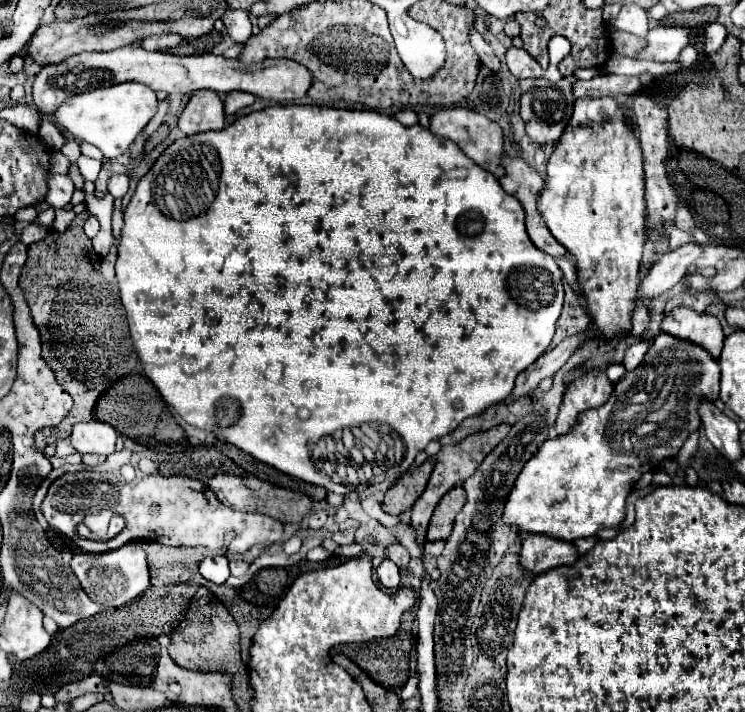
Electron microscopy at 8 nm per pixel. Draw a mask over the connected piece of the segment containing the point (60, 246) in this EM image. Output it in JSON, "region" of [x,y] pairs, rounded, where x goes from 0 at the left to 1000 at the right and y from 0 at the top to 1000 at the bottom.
{"region":[[[111,296],[95,310],[95,316],[85,327],[66,322],[66,327],[55,338],[39,344],[39,361],[31,375],[28,392],[26,392],[34,420],[39,426],[39,434],[42,434],[42,445],[55,468],[58,504],[71,518],[77,535],[87,544],[87,549],[93,549],[93,555],[101,563],[98,577],[90,583],[90,588],[75,600],[59,601],[47,610],[47,625],[52,632],[60,629],[62,621],[93,614],[101,594],[122,591],[133,555],[144,549],[160,529],[173,527],[184,515],[184,507],[187,507],[179,490],[179,482],[176,482],[168,434],[160,420],[160,403],[154,397],[144,397],[141,389],[136,386],[133,381],[136,361],[128,355],[122,336],[111,324],[111,313],[119,302],[122,302],[119,296]]]}

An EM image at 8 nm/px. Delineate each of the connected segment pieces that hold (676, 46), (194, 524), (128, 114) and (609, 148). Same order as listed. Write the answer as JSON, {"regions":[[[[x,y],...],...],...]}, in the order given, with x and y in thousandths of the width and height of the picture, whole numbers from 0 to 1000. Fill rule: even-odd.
{"regions":[[[[885,35],[871,44],[868,66],[855,77],[855,83],[871,86],[906,86],[911,74],[928,60],[922,38],[893,38]]],[[[87,664],[68,678],[66,692],[55,709],[66,737],[93,757],[98,757],[114,777],[141,777],[160,771],[173,760],[211,760],[219,765],[254,765],[254,768],[281,768],[297,774],[302,768],[305,779],[332,777],[342,765],[353,765],[356,774],[377,760],[377,732],[364,729],[361,723],[348,721],[321,721],[297,704],[289,701],[283,687],[275,678],[267,678],[254,670],[195,670],[184,681],[146,681],[138,673],[130,673],[130,664]],[[162,723],[170,735],[165,749],[157,754],[133,763],[117,760],[103,751],[103,737],[119,737],[130,751],[138,751],[146,729]]],[[[160,117],[152,122],[136,122],[111,128],[93,136],[74,156],[74,173],[103,198],[122,201],[138,212],[141,221],[152,223],[170,212],[181,192],[192,184],[200,167],[211,159],[211,136],[200,122],[189,117]]],[[[823,136],[774,139],[769,164],[764,167],[764,176],[758,178],[734,229],[734,254],[726,268],[723,291],[742,333],[772,361],[777,400],[785,414],[788,434],[793,437],[793,448],[801,454],[809,471],[817,471],[817,479],[828,471],[839,473],[839,465],[847,459],[850,409],[855,409],[860,347],[866,341],[863,265],[866,240],[860,201],[842,176],[828,142]]]]}

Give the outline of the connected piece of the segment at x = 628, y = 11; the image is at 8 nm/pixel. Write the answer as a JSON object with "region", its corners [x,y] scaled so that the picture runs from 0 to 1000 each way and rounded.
{"region":[[[836,7],[828,27],[823,29],[823,38],[828,44],[842,44],[855,52],[866,52],[871,38],[868,38],[868,15],[860,13],[858,7]]]}

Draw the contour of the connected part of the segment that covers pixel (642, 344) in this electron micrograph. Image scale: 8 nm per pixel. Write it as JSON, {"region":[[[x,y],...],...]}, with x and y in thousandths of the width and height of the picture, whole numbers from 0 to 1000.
{"region":[[[858,479],[858,482],[850,482],[847,487],[842,487],[839,504],[836,504],[836,513],[839,513],[842,521],[850,521],[850,518],[860,510],[860,504],[863,504],[868,487],[871,487],[868,479]]]}

